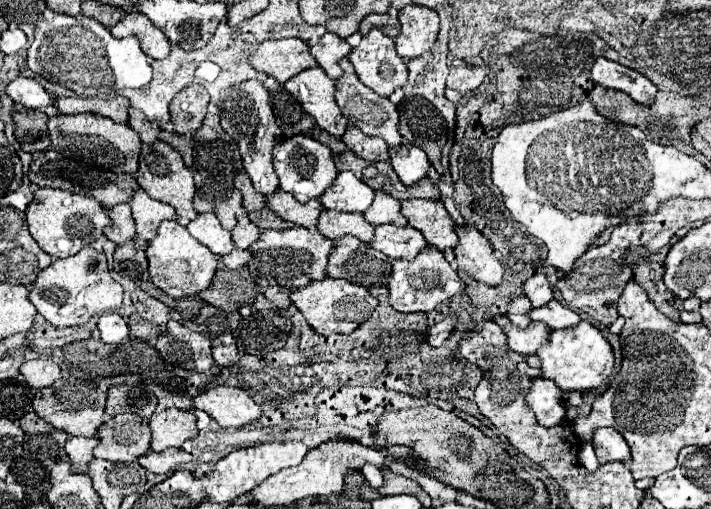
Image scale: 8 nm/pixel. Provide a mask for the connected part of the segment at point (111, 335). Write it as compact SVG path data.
M110 311L110 313L102 313L100 315L100 319L98 319L98 329L100 329L100 339L104 341L104 343L122 343L122 339L128 335L128 321L122 317L122 315L118 315L118 313L114 313L114 311Z

